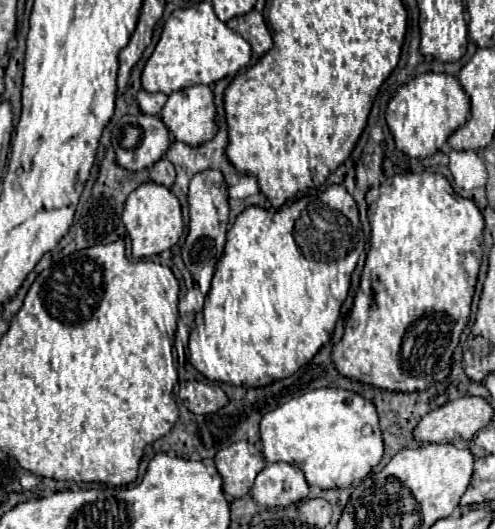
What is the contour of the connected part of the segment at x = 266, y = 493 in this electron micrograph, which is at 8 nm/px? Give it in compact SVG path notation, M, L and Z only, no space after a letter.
M274 462L264 468L254 482L252 498L260 506L290 506L308 496L308 482L304 480L304 472L286 462Z

